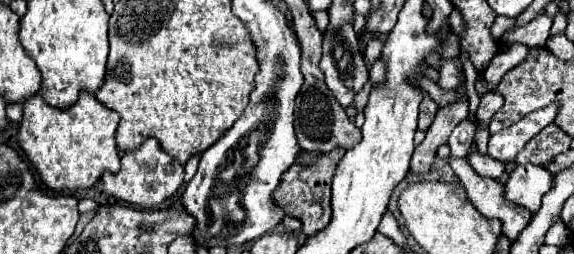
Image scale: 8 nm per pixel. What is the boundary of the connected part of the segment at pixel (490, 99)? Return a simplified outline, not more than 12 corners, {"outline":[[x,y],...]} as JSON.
{"outline":[[498,92],[480,96],[476,110],[478,120],[488,124],[492,114],[502,106]]}

